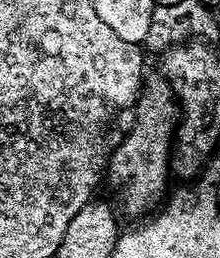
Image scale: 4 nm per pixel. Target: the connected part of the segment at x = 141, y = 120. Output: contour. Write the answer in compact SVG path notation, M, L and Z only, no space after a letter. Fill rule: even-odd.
M161 83L151 88L149 85L139 95L136 105L138 125L119 144L117 141L108 161L108 180L122 187L121 211L130 216L145 217L167 195L166 179L172 176L170 167L172 133L176 128L176 97L169 83Z

